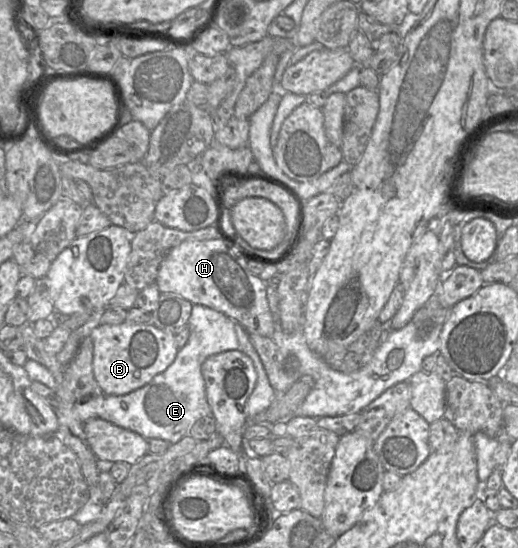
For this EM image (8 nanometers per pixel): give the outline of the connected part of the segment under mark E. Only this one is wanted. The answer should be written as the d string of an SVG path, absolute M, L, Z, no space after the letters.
M193 304L192 310L191 310L191 315L188 320L188 327L189 327L189 339L188 339L187 343L182 348L180 348L178 350L175 360L172 362L172 364L170 364L170 366L165 371L157 374L148 384L146 384L145 386L143 386L131 393L128 393L125 395L120 395L120 396L102 394L99 397L97 397L95 399L95 415L96 415L96 417L107 420L107 421L109 421L117 426L120 426L124 429L136 432L136 433L140 434L141 436L143 436L145 439L157 438L157 439L166 440L170 444L175 444L178 441L180 441L184 436L188 435L188 431L189 431L190 427L198 419L205 417L205 416L212 416L212 410L211 410L211 407L208 404L207 398L206 398L205 382L204 382L204 378L203 378L203 375L201 372L201 366L202 366L203 362L208 357L218 354L218 353L221 353L221 352L230 351L230 350L240 350L243 353L245 353L252 360L253 365L256 370L256 373L257 373L257 381L256 381L255 388L254 388L253 392L251 393L251 395L249 396L249 398L245 404L245 407L244 407L244 413L247 416L247 424L248 424L248 419L253 418L254 416L263 412L271 405L271 403L273 402L273 400L276 397L276 391L270 385L270 382L268 380L268 377L267 377L267 374L263 367L263 364L262 364L256 350L254 349L252 343L250 342L249 333L239 323L237 323L236 321L232 320L231 318L227 317L225 314L223 314L217 310L214 310L212 308L209 308L209 307L200 305L200 304Z

